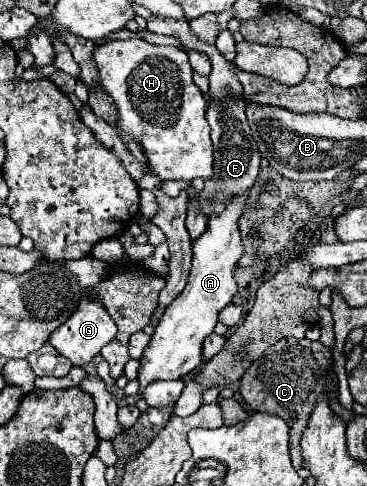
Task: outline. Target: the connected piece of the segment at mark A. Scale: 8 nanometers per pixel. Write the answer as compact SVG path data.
M248 193L234 195L220 215L208 217L206 231L192 243L192 267L184 291L174 299L174 303L162 315L152 341L140 359L140 391L158 379L182 379L192 373L202 363L202 341L214 331L218 323L218 311L224 309L232 297L238 293L234 281L234 269L244 253L242 237L238 229L238 219L248 203Z

